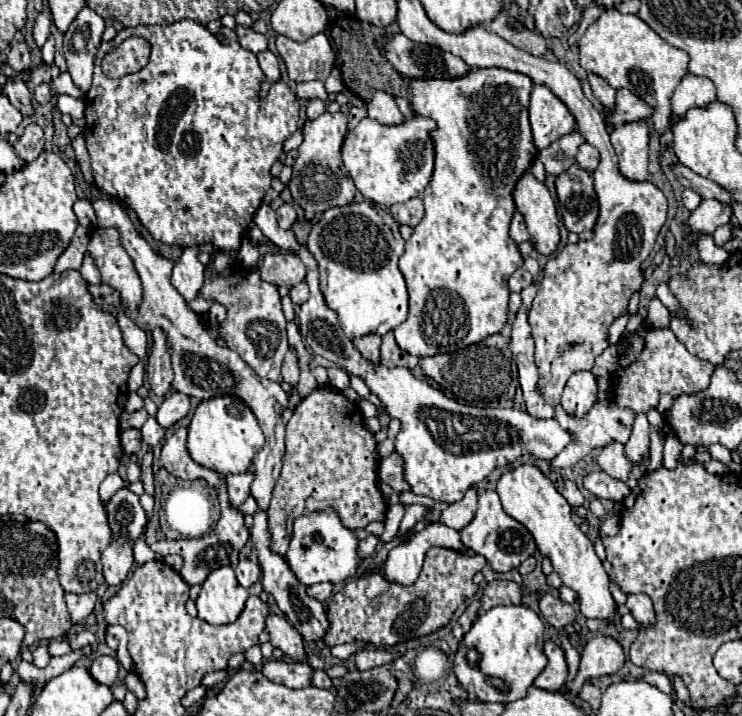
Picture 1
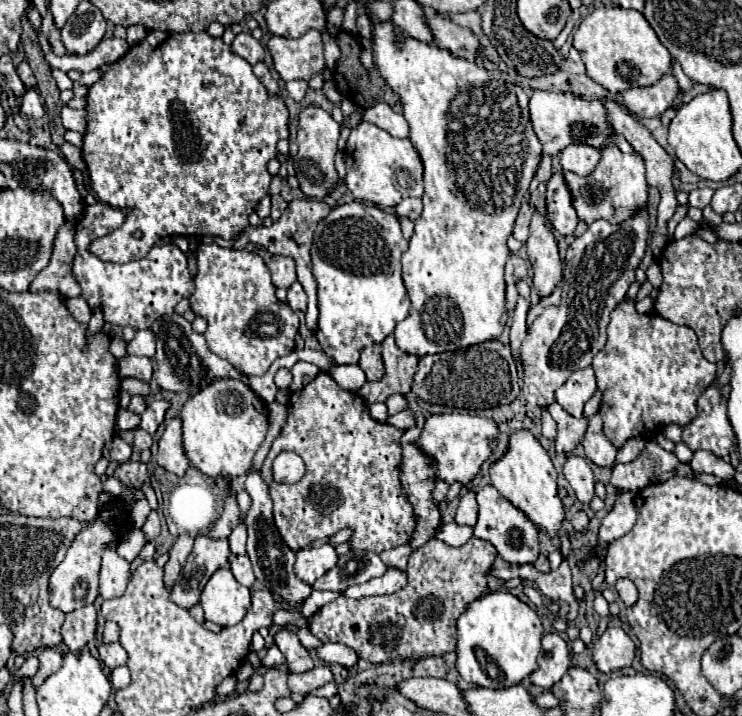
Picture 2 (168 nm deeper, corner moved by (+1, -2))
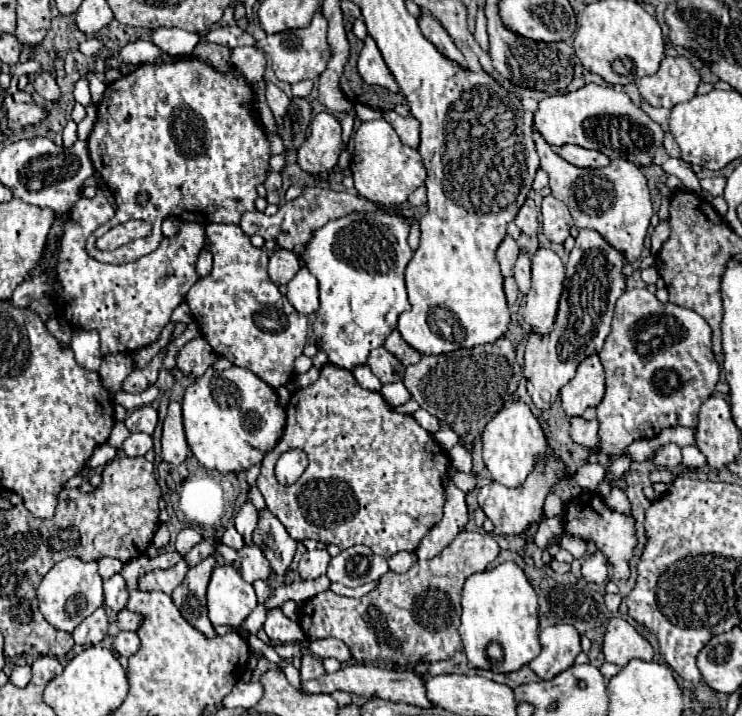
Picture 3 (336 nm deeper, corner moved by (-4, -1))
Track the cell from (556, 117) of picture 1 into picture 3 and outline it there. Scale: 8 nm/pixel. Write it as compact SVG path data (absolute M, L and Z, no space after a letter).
M585 85L571 93L545 97L535 111L535 129L553 147L573 143L585 149L601 151L609 159L629 159L641 167L653 165L655 153L663 147L661 127L647 117L645 111L635 107L627 93L601 85Z

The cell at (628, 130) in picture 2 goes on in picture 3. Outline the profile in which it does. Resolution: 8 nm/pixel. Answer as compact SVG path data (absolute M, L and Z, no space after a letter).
M669 219L659 221L659 225L657 225L657 227L653 229L653 233L651 233L651 255L653 255L653 257L657 257L657 255L659 255L659 251L661 251L661 247L663 247L663 243L669 239L669 235L671 235Z

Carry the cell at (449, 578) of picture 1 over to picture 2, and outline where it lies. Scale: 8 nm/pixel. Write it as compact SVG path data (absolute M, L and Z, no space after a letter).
M432 538L414 550L408 560L408 584L394 594L352 600L338 596L322 606L310 622L310 632L322 642L342 642L362 660L382 664L388 660L422 660L456 650L456 620L466 606L486 592L486 576L496 558L488 540L470 538L464 546L448 546Z

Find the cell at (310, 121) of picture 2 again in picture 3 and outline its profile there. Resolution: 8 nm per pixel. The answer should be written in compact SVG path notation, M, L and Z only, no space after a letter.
M323 111L317 113L311 121L311 135L299 147L299 167L305 173L319 175L329 173L337 165L337 157L341 151L341 125L339 121Z

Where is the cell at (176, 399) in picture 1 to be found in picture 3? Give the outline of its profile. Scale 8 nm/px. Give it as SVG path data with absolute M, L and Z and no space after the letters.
M153 405L139 407L139 409L129 413L129 417L125 419L125 425L131 433L141 431L141 433L151 435L155 431L155 425L157 425L157 409Z

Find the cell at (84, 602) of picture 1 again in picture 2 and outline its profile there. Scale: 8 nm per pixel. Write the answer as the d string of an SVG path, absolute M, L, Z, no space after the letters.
M92 604L66 614L62 626L64 644L70 650L82 650L96 634L96 608Z

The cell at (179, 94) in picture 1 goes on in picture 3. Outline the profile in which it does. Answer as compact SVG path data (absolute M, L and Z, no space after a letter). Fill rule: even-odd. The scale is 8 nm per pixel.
M191 55L177 57L171 63L143 63L129 75L107 85L103 101L97 107L97 123L93 125L87 147L95 173L101 175L107 189L111 191L117 203L117 211L109 223L97 227L97 231L89 235L89 257L103 263L125 265L153 253L159 247L163 239L161 223L169 217L199 225L239 225L243 213L255 211L255 199L259 197L257 185L265 183L267 175L271 173L269 159L273 153L269 149L269 139L261 129L261 121L253 105L253 85L243 77L237 67L231 67L229 71L219 71L205 59ZM129 219L143 219L151 223L153 233L145 239L139 239L137 243L121 245L115 251L99 251L95 247L95 241L103 233Z

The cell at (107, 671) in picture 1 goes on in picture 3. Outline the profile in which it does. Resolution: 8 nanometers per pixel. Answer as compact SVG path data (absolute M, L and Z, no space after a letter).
M121 631L115 641L113 641L113 649L123 655L123 657L131 657L137 653L139 649L139 637L135 631Z

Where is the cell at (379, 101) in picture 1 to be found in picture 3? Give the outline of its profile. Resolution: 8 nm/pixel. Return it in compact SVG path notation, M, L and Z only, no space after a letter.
M393 109L391 111L383 111L383 119L393 125L393 129L397 131L397 135L401 137L401 141L405 145L419 147L419 123L417 123L417 119L401 117Z

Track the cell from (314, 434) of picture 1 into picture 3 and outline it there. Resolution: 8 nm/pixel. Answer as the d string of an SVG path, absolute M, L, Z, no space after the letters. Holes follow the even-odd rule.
M327 363L313 385L297 389L291 395L285 433L263 459L257 487L263 493L269 511L275 513L295 541L317 539L333 543L339 549L365 545L373 553L389 559L397 551L415 551L427 531L441 521L445 501L441 475L447 467L447 453L411 415L395 413L381 393L359 387L351 371ZM289 449L303 449L309 457L309 467L297 483L283 487L277 483L273 467L279 455Z

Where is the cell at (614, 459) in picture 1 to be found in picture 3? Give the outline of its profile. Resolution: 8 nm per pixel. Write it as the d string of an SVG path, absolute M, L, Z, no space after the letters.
M573 417L569 427L571 439L589 451L599 451L599 423L597 421L585 421L583 417Z

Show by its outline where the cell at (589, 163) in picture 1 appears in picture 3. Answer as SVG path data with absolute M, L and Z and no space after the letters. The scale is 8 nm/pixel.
M577 145L559 147L557 153L565 161L569 161L571 165L575 165L575 167L591 167L591 169L597 169L597 167L609 165L609 159L603 153L591 151L591 149L583 149L583 147L577 147Z

